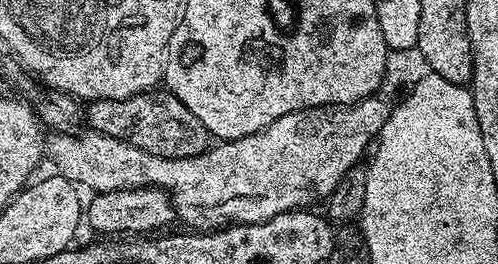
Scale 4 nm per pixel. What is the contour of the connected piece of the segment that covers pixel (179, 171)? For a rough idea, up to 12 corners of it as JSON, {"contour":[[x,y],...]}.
{"contour":[[389,104],[312,106],[198,156],[88,128],[46,154],[89,191],[168,192],[192,228],[336,193]]}

